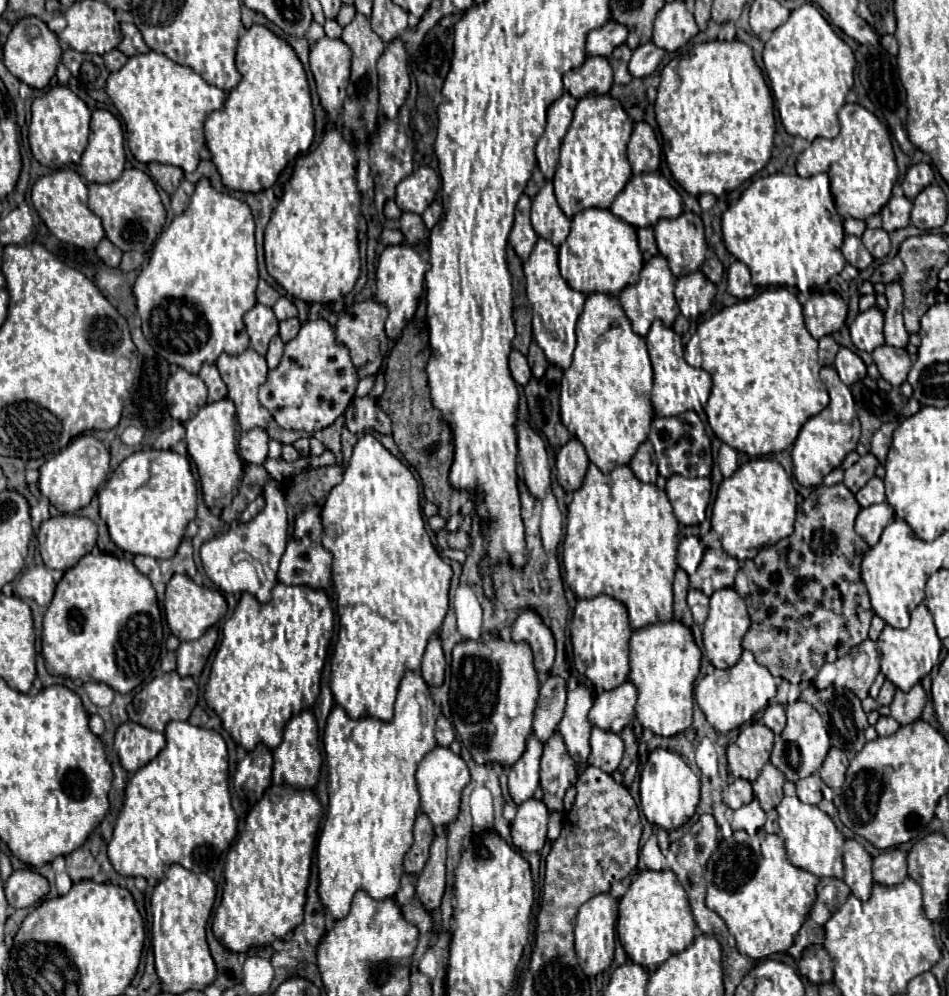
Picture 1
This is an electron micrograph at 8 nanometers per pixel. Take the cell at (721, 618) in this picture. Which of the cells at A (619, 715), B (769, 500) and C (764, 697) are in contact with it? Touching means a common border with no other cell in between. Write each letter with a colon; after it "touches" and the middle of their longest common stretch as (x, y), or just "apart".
A: apart
B: apart
C: touches (732, 665)

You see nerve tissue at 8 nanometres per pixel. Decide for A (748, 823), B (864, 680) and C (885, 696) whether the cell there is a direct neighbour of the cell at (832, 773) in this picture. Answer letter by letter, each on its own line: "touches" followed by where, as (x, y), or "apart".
A: apart
B: apart
C: apart

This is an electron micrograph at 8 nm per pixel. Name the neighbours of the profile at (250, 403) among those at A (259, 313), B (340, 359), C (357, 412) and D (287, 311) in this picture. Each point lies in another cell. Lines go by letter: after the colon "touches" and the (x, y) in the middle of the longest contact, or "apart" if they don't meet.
A: touches (256, 351)
B: touches (259, 400)
C: apart
D: apart

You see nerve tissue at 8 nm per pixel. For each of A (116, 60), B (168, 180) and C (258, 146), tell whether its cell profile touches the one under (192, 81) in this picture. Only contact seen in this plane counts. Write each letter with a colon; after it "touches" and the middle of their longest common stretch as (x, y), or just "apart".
A: touches (120, 67)
B: touches (168, 164)
C: touches (207, 116)

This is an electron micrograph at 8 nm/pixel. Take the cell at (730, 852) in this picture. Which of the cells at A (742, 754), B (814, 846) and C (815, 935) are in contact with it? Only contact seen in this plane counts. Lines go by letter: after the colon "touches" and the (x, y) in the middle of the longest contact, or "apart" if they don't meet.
A: apart
B: touches (793, 863)
C: touches (797, 933)

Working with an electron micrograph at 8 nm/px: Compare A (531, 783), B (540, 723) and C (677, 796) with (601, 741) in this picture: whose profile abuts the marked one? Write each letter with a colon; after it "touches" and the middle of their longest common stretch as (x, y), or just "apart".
A: apart
B: apart
C: apart

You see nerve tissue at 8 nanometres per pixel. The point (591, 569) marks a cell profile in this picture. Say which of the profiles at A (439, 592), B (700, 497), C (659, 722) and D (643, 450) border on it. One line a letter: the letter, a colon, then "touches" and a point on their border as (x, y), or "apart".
A: apart
B: touches (671, 507)
C: touches (652, 623)
D: touches (638, 477)

